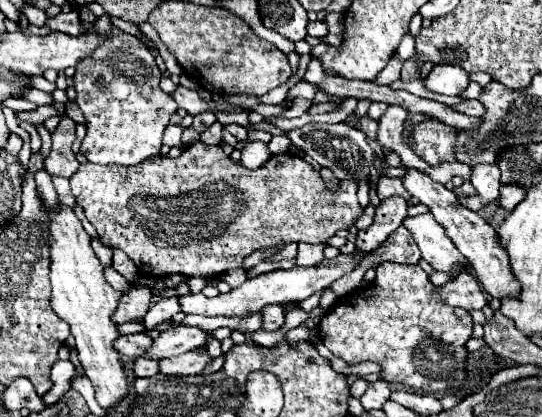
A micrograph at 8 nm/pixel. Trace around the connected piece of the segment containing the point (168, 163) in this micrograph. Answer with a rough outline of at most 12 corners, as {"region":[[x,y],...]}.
{"region":[[202,141],[70,179],[138,273],[220,277],[356,223],[356,181]]}

